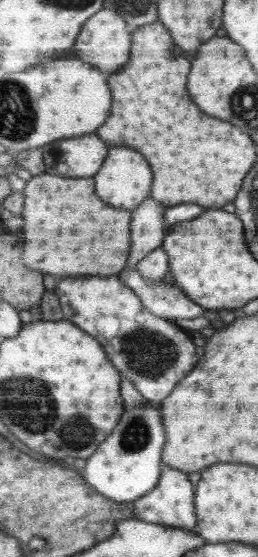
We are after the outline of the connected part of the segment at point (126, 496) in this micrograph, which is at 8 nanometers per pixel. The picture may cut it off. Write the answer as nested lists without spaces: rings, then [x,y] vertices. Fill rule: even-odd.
[[[144,399],[142,406],[124,410],[114,430],[97,447],[83,468],[82,475],[88,485],[99,494],[115,502],[129,502],[150,492],[160,479],[162,447],[166,443],[166,432],[162,424],[162,412],[150,400]]]

